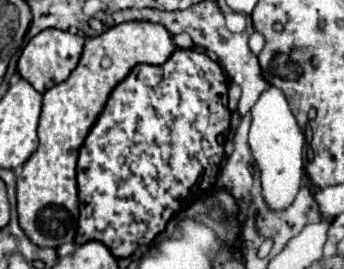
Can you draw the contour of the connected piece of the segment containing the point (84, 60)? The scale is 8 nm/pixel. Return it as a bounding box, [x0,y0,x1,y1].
[16,22,176,248]

